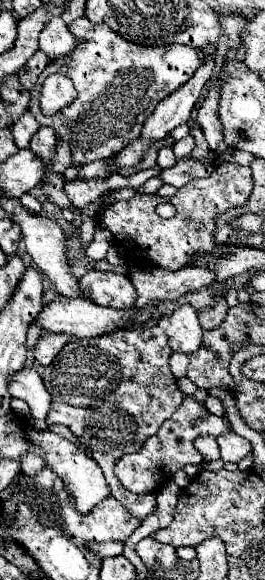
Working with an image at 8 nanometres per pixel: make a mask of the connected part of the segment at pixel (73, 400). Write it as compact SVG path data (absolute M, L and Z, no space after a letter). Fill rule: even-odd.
M159 326L143 328L143 330L119 330L113 334L99 336L95 340L75 340L63 346L63 350L53 358L53 362L43 372L43 384L51 394L51 410L45 418L47 426L63 424L67 426L87 448L89 456L101 466L105 480L111 488L111 496L117 498L135 518L147 518L149 512L156 508L155 494L133 494L127 492L121 482L117 480L113 468L115 462L125 456L141 450L145 440L153 436L161 424L181 406L185 398L183 392L177 388L177 378L169 370L169 356L171 348L167 344L167 336Z

